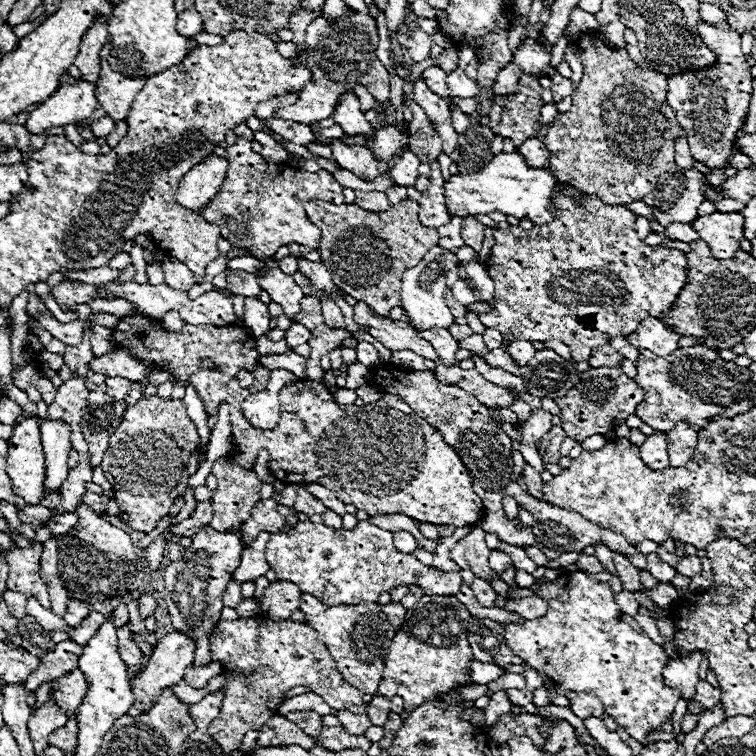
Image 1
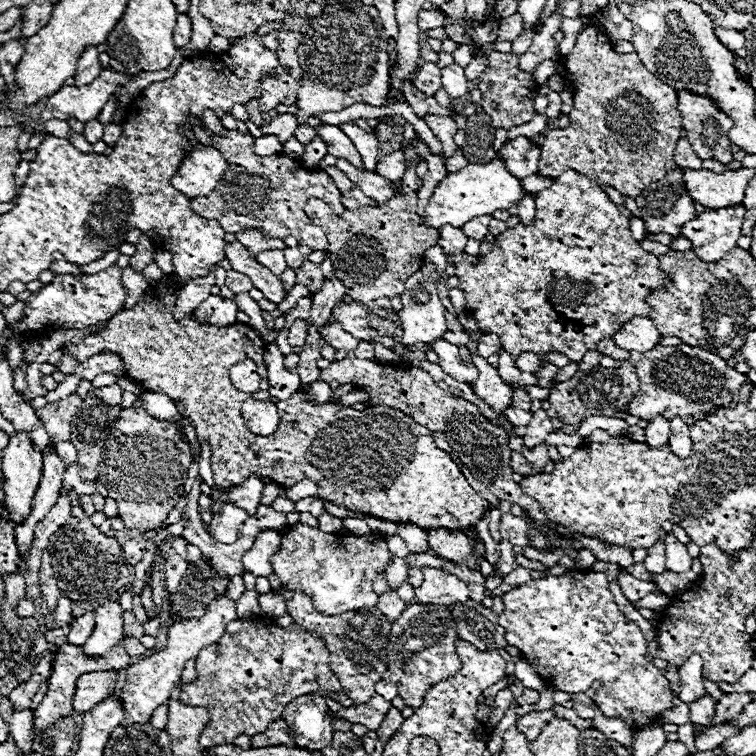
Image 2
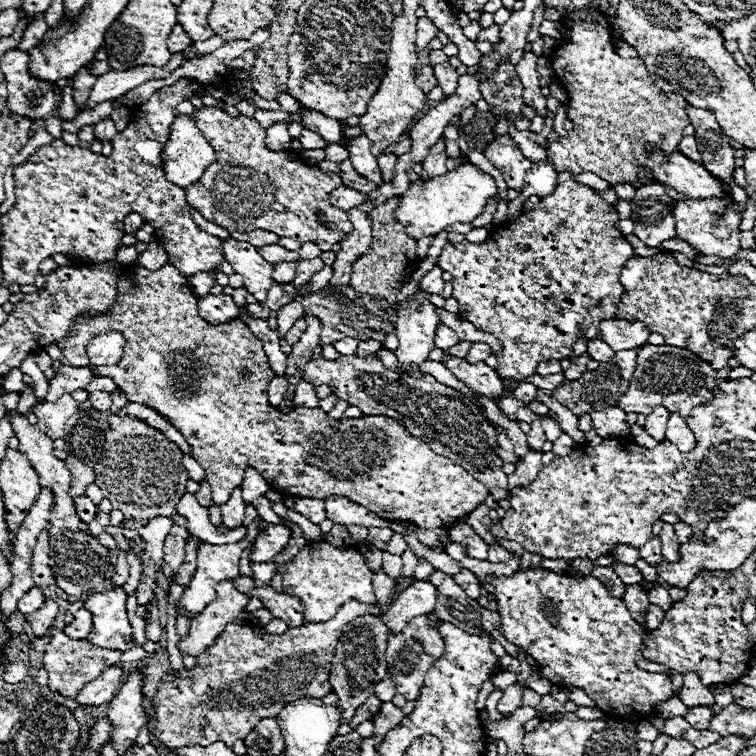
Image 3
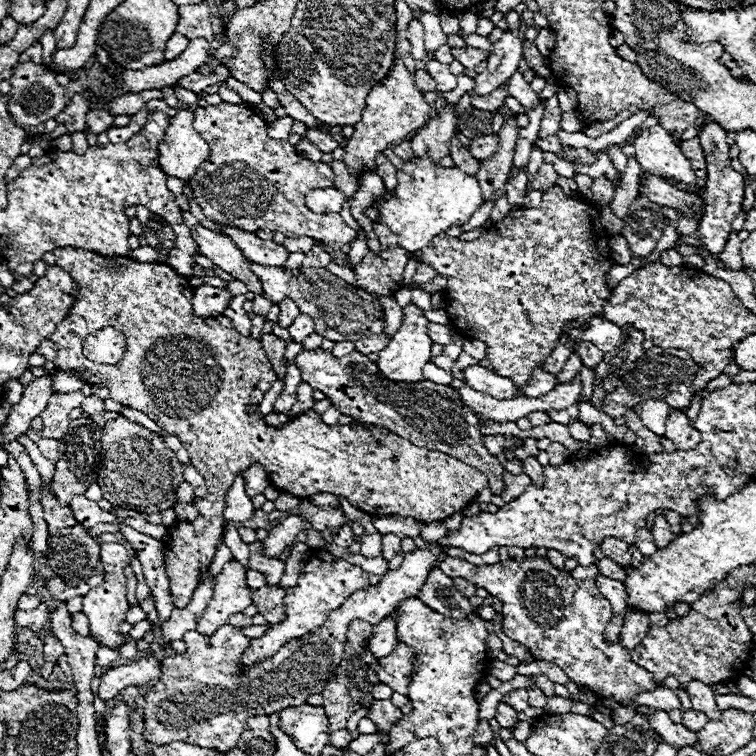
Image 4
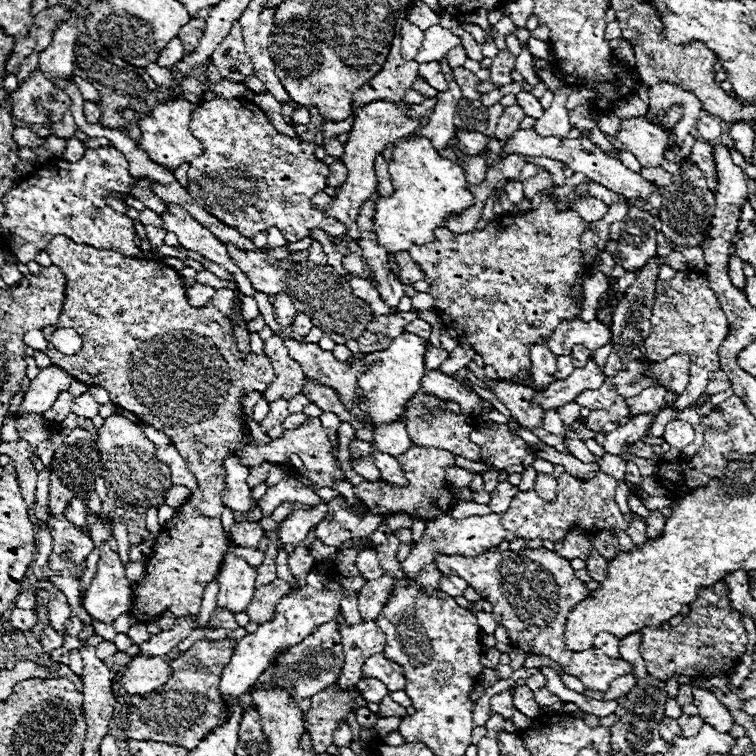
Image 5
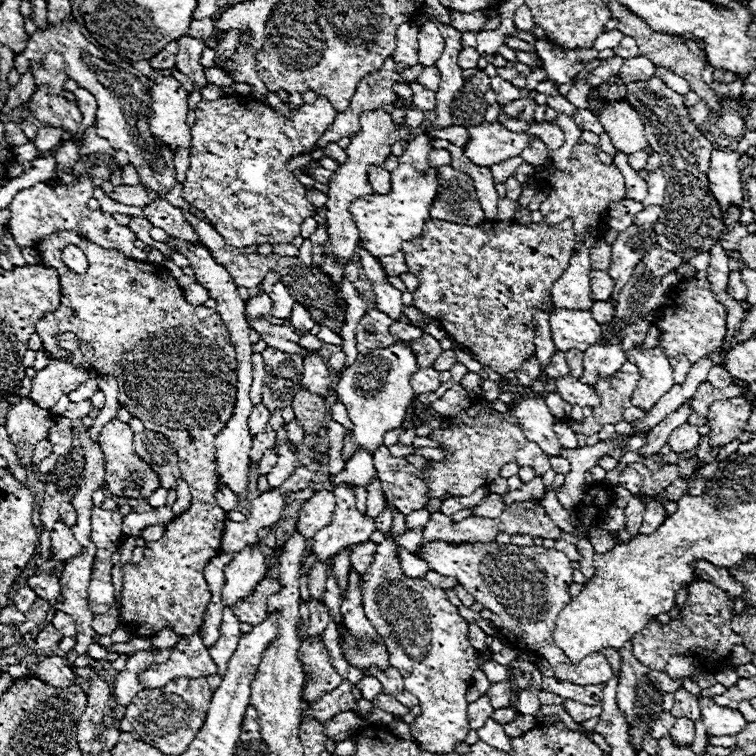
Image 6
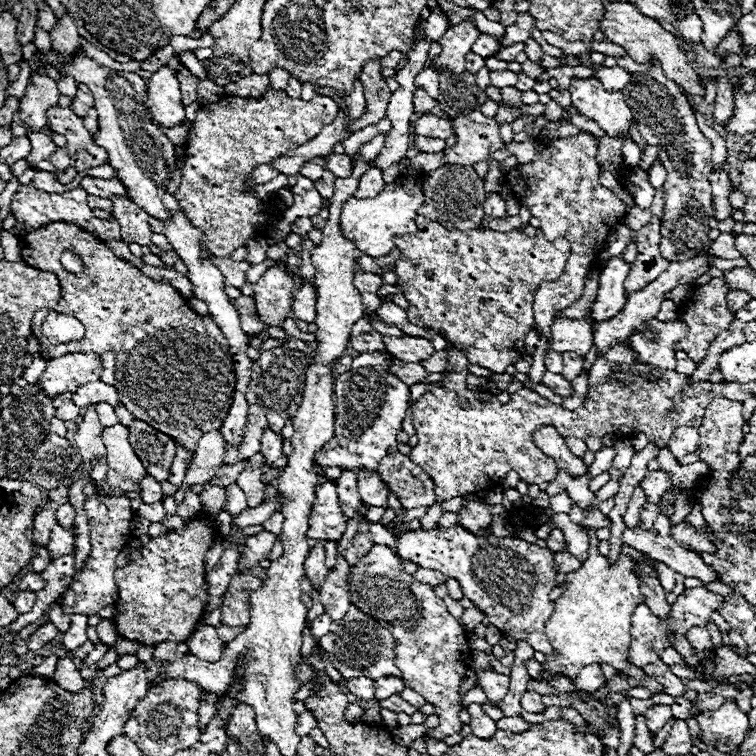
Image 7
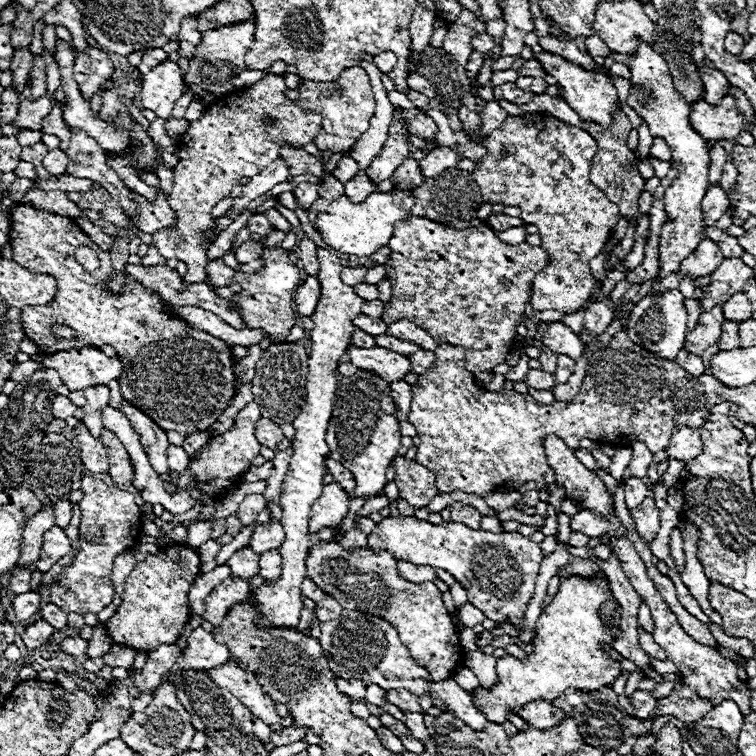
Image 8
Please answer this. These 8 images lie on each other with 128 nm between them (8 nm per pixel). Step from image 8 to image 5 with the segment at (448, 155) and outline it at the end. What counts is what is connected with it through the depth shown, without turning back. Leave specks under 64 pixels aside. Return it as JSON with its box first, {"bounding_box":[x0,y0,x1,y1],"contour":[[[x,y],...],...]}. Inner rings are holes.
{"bounding_box":[506,130,654,200],"contour":[[[518,130],[506,144],[506,154],[526,154],[526,156],[546,156],[546,158],[552,158],[552,160],[560,160],[564,162],[566,166],[570,166],[574,172],[582,172],[584,176],[588,176],[590,180],[602,184],[604,188],[620,194],[620,196],[626,196],[626,198],[642,198],[642,200],[648,200],[652,190],[654,190],[654,184],[644,180],[640,174],[636,172],[630,172],[618,158],[610,158],[608,154],[604,154],[596,144],[592,144],[590,140],[586,138],[574,138],[574,140],[568,140],[568,138],[560,138],[560,136],[540,136],[536,134],[534,130]]]}

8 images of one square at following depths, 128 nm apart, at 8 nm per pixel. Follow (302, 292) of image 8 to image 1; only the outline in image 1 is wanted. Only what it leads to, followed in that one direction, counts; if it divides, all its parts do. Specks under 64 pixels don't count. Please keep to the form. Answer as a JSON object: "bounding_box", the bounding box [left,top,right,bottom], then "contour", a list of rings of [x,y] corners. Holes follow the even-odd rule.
{"bounding_box":[286,324,310,348],"contour":[[[292,324],[288,330],[286,330],[286,344],[290,346],[290,348],[294,348],[294,346],[298,346],[298,344],[304,344],[304,342],[308,342],[310,340],[310,330],[306,328],[306,326],[302,326],[302,324]]]}

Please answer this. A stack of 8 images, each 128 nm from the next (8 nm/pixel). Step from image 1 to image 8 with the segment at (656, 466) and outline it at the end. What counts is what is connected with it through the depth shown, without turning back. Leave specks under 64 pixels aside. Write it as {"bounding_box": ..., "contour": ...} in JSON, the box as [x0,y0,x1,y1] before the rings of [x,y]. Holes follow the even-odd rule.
{"bounding_box":[628,290,688,360],"contour":[[[670,290],[658,298],[642,298],[638,304],[634,304],[632,312],[630,312],[630,322],[628,322],[628,338],[632,338],[632,342],[644,346],[644,350],[660,356],[660,358],[668,358],[674,360],[678,350],[682,350],[684,342],[686,342],[686,320],[688,314],[682,306],[684,296],[678,290]]]}

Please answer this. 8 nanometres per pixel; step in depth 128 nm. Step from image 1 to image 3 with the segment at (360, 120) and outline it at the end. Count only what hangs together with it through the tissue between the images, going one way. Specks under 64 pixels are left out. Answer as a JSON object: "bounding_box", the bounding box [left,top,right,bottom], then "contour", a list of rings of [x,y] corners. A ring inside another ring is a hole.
{"bounding_box":[348,134,382,184],"contour":[[[364,134],[354,136],[350,140],[348,154],[350,154],[350,162],[354,164],[356,172],[360,172],[362,176],[366,176],[368,180],[372,180],[376,184],[382,184],[382,176],[380,176],[376,156],[370,152],[370,140],[364,138]]]}

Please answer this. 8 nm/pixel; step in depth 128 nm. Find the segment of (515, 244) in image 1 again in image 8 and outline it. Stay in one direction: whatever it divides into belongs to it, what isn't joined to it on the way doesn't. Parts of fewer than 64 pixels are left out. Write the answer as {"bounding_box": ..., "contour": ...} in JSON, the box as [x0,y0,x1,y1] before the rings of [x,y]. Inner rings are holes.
{"bounding_box":[382,215,550,374],"contour":[[[413,215],[394,224],[388,246],[392,254],[384,266],[392,284],[392,300],[384,304],[382,320],[386,324],[408,318],[432,334],[432,338],[462,346],[466,350],[466,368],[474,374],[490,372],[494,366],[506,362],[516,340],[516,326],[522,322],[524,308],[530,302],[532,280],[550,262],[550,256],[540,246],[530,246],[528,242],[520,242],[516,246],[506,244],[486,224],[452,230],[444,224]]]}

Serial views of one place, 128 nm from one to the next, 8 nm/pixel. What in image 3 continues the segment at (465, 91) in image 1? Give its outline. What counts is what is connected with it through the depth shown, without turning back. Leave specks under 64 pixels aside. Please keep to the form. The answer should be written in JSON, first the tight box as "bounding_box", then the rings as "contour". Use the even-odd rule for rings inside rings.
{"bounding_box":[434,62,458,96],"contour":[[[444,62],[444,64],[436,64],[434,66],[434,74],[436,74],[436,80],[438,80],[438,86],[444,90],[444,96],[452,96],[456,92],[456,86],[458,86],[458,72],[454,66],[450,66],[450,62]]]}

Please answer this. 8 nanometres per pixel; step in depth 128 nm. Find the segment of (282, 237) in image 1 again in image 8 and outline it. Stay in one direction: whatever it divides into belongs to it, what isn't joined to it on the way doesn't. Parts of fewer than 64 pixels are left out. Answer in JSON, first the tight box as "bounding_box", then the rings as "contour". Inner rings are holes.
{"bounding_box":[152,74,322,282],"contour":[[[268,74],[250,88],[222,94],[204,110],[202,118],[192,120],[188,130],[178,138],[178,151],[186,156],[182,156],[174,168],[174,186],[168,200],[178,214],[176,234],[158,230],[152,240],[164,258],[178,258],[188,264],[188,274],[184,276],[186,282],[204,282],[206,278],[210,260],[206,254],[208,242],[204,242],[204,232],[212,234],[216,226],[210,214],[212,208],[222,198],[230,196],[230,190],[242,176],[258,174],[276,160],[282,146],[304,148],[308,142],[314,142],[316,134],[322,130],[322,114],[302,110],[298,102],[286,98],[284,90],[284,78]],[[264,118],[272,118],[274,124],[266,126]]]}

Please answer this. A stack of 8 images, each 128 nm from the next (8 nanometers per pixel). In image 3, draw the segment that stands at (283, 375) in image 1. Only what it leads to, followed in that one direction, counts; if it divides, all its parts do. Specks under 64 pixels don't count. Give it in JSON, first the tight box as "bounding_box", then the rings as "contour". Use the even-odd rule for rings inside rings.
{"bounding_box":[268,376,288,406],"contour":[[[274,376],[272,378],[272,382],[270,382],[270,386],[268,386],[268,400],[270,400],[270,404],[272,406],[278,406],[278,404],[282,404],[284,402],[284,396],[286,396],[286,392],[288,392],[288,380],[284,378],[284,376]]]}

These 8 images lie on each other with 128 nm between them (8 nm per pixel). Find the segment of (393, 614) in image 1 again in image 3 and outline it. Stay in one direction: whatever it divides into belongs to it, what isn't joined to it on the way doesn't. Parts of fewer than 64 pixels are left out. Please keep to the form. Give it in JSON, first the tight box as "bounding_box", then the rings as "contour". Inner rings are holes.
{"bounding_box":[374,572,394,612],"contour":[[[384,572],[374,574],[374,592],[380,606],[384,606],[384,612],[394,604],[394,580],[388,578]]]}

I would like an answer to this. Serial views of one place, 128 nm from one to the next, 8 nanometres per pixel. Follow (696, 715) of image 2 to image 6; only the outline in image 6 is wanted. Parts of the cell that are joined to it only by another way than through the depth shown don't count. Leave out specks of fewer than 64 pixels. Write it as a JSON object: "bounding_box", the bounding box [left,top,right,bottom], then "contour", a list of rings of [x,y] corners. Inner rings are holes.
{"bounding_box":[670,718,694,744],"contour":[[[676,718],[670,736],[676,744],[690,744],[694,740],[694,722],[690,718]]]}

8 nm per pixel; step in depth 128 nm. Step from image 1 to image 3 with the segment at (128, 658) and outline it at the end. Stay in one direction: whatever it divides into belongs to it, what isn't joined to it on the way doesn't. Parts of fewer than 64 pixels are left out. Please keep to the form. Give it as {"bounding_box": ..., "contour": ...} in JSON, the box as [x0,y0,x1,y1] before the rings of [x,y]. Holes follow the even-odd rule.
{"bounding_box":[44,632,120,698],"contour":[[[56,632],[50,638],[50,644],[44,652],[44,668],[48,670],[50,682],[48,688],[64,698],[76,698],[80,688],[87,682],[98,678],[106,666],[120,666],[120,654],[118,650],[102,649],[92,646],[87,640],[72,640],[64,632]]]}

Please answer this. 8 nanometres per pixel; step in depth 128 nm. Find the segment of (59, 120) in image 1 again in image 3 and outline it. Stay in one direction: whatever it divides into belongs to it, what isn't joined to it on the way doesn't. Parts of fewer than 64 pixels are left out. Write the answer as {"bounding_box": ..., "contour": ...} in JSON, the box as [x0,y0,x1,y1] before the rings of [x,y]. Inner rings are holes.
{"bounding_box":[86,54,188,110],"contour":[[[172,54],[170,62],[166,66],[136,66],[130,70],[108,70],[106,74],[98,76],[96,84],[90,90],[88,102],[86,102],[86,110],[94,108],[106,100],[114,100],[122,94],[126,94],[128,90],[144,84],[146,80],[158,80],[158,78],[166,78],[170,76],[172,70],[176,70],[178,66],[182,66],[188,58],[184,58],[182,54]]]}

